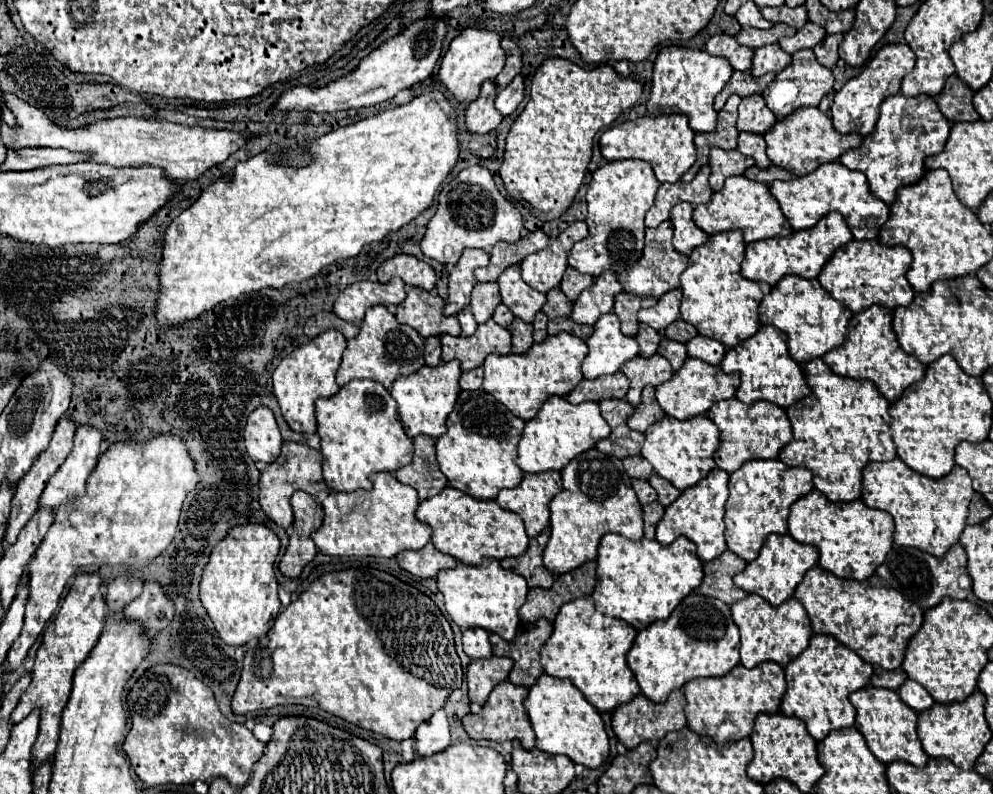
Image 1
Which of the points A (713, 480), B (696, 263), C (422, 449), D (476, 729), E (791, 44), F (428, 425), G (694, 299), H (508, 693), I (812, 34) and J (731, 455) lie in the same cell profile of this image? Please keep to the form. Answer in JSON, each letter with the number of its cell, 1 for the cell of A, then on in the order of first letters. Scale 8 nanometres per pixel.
{"A":1,"B":2,"C":3,"D":4,"E":5,"F":6,"G":2,"H":4,"I":5,"J":7}

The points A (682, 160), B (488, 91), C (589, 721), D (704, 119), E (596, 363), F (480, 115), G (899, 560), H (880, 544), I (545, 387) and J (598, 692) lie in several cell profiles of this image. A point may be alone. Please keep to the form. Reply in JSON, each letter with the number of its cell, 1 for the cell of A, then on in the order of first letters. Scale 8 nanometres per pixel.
{"A":1,"B":2,"C":3,"D":4,"E":5,"F":2,"G":6,"H":7,"I":8,"J":9}

